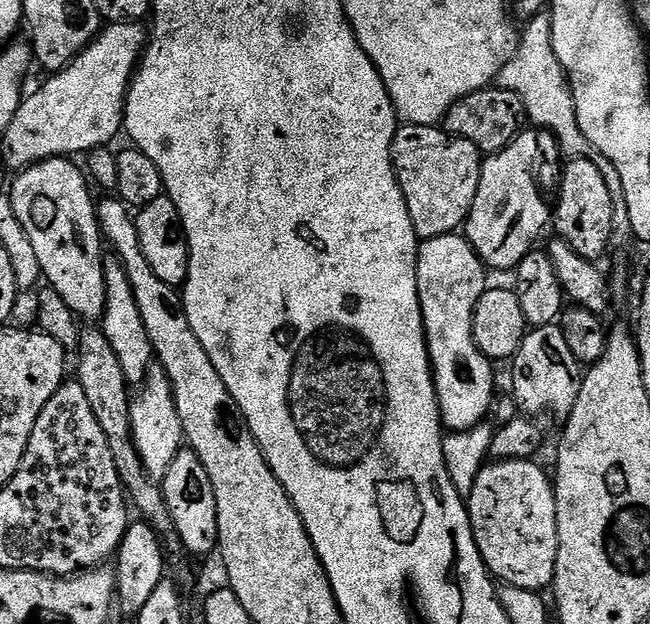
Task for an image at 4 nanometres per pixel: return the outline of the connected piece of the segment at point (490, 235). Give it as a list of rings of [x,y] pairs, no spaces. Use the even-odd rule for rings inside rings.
[[[532,128],[523,129],[519,135],[516,136],[514,142],[508,147],[504,147],[500,152],[491,153],[487,159],[483,161],[480,165],[480,181],[478,182],[478,194],[474,198],[474,206],[470,210],[467,221],[462,229],[463,235],[470,242],[470,246],[473,250],[480,255],[480,261],[486,265],[489,269],[492,268],[508,268],[508,270],[514,270],[522,262],[522,258],[526,258],[526,254],[530,251],[533,251],[536,239],[540,236],[540,231],[544,227],[549,227],[550,224],[550,204],[547,204],[546,201],[540,197],[540,188],[536,185],[536,176],[532,171],[536,168],[536,158],[540,150],[540,140],[538,138],[539,133]]]

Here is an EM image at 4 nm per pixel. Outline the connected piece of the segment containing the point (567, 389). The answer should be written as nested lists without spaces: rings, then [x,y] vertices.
[[[556,324],[532,328],[525,335],[516,355],[510,361],[512,367],[512,396],[521,413],[529,418],[540,418],[543,412],[567,418],[578,402],[578,390],[582,390],[582,365],[570,354],[566,346],[566,334]]]

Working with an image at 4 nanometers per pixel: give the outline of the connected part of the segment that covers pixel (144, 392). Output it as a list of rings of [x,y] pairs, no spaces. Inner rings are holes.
[[[153,366],[143,384],[139,385],[132,401],[132,441],[142,458],[145,470],[153,480],[163,481],[166,470],[170,470],[170,462],[174,462],[185,443],[182,422],[178,418],[176,403],[172,397],[172,384],[163,368]]]

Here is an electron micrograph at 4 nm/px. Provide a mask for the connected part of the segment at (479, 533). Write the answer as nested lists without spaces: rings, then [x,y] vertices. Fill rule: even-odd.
[[[532,460],[489,462],[478,474],[478,482],[474,482],[474,490],[466,497],[466,503],[472,533],[489,573],[500,584],[518,586],[522,590],[543,593],[551,589],[560,543],[556,521],[556,490],[549,473],[547,476]]]

